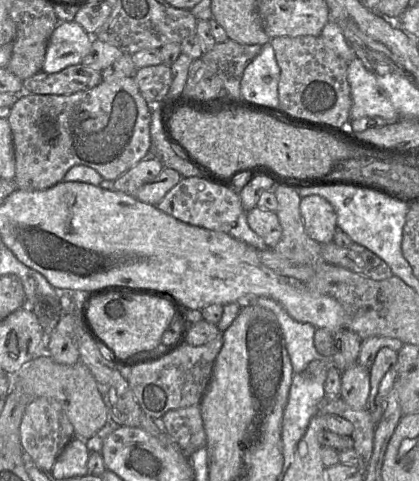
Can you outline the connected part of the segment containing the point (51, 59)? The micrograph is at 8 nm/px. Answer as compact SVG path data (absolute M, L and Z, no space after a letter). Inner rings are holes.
M75 21L58 23L49 39L42 71L56 73L81 64L91 51L93 39Z

